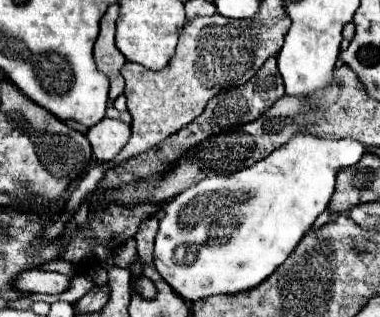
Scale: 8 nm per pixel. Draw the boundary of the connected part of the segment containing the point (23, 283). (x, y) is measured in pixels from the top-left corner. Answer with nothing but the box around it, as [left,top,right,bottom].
[16,269,70,295]

